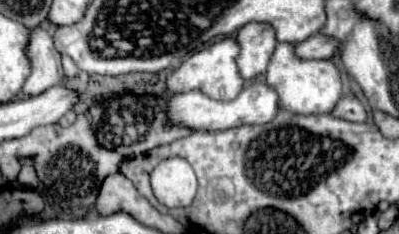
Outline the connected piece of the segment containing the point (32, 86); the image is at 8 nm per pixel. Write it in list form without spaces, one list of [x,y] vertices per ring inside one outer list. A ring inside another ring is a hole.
[[[38,26],[30,34],[28,56],[32,62],[32,72],[22,88],[26,96],[38,96],[62,82],[64,70],[62,70],[60,52],[54,48],[52,36],[42,26]]]

